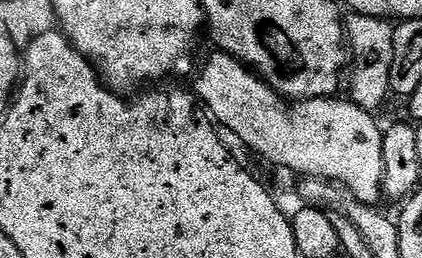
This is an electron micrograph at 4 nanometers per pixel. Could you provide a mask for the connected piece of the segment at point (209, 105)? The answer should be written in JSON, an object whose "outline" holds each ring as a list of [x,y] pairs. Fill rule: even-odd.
{"outline":[[[215,53],[205,60],[204,67],[197,72],[194,94],[202,103],[203,109],[221,127],[224,125],[242,145],[256,150],[257,156],[265,158],[272,166],[293,170],[294,173],[300,174],[301,179],[322,178],[334,182],[349,190],[359,202],[364,202],[367,206],[377,205],[381,201],[379,198],[384,194],[384,130],[372,119],[375,117],[369,111],[363,110],[351,100],[339,102],[341,99],[336,96],[291,102],[283,94],[270,88],[259,74],[249,70],[243,62],[230,54]]]}

